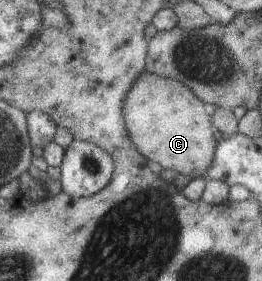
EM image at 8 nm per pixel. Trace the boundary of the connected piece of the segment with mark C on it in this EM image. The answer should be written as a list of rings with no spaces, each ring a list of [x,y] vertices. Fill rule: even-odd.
[[[145,71],[126,92],[122,111],[128,137],[145,160],[183,176],[204,176],[217,144],[213,136],[215,129],[210,108],[186,86],[172,78],[154,76]]]

